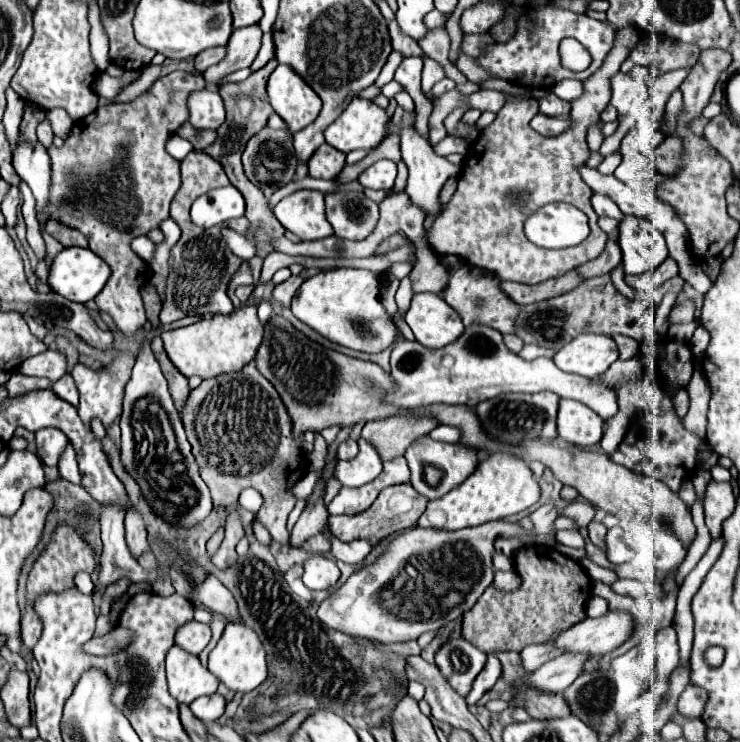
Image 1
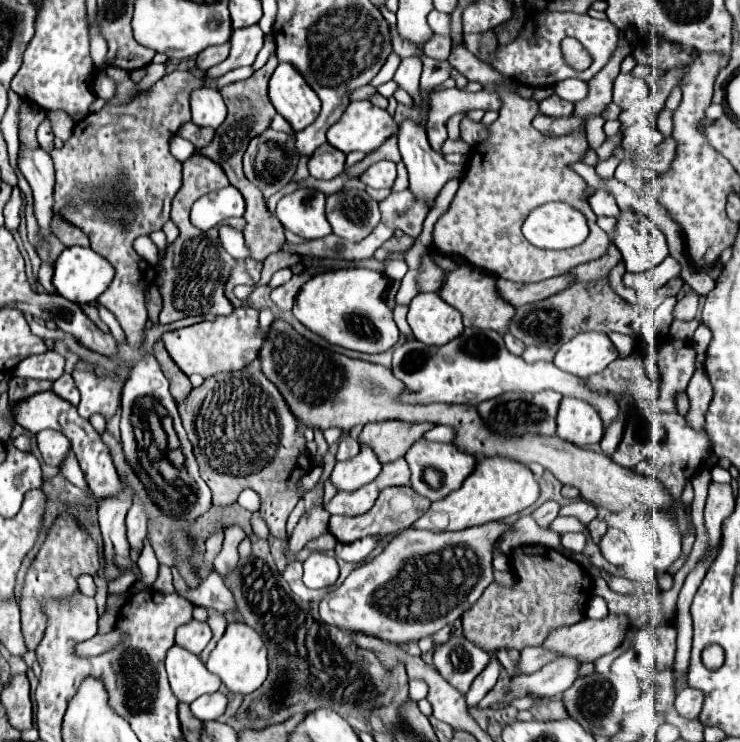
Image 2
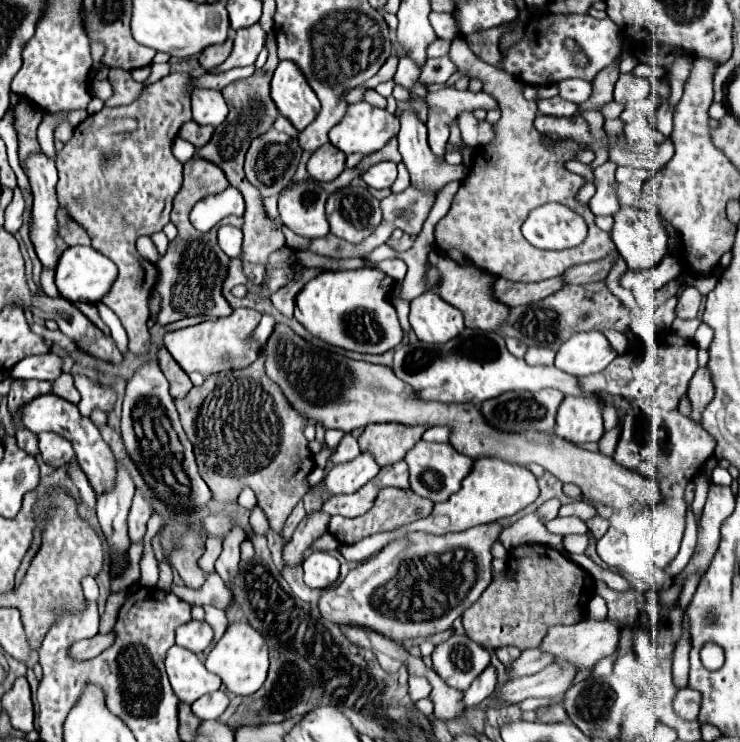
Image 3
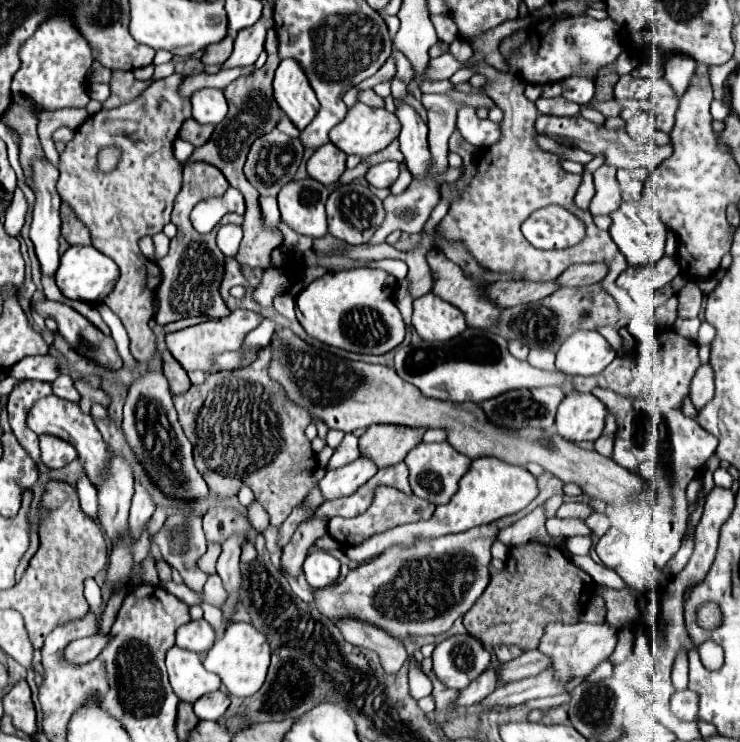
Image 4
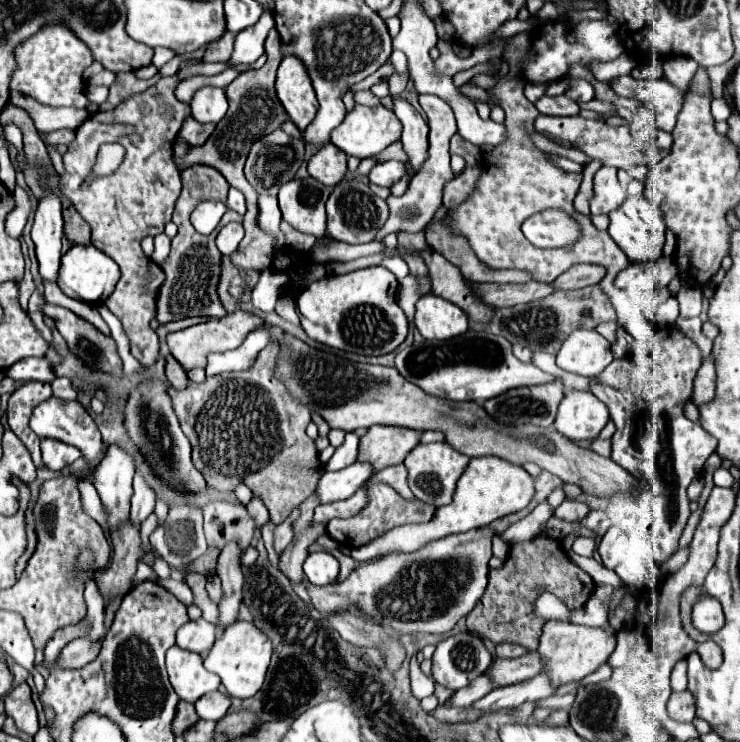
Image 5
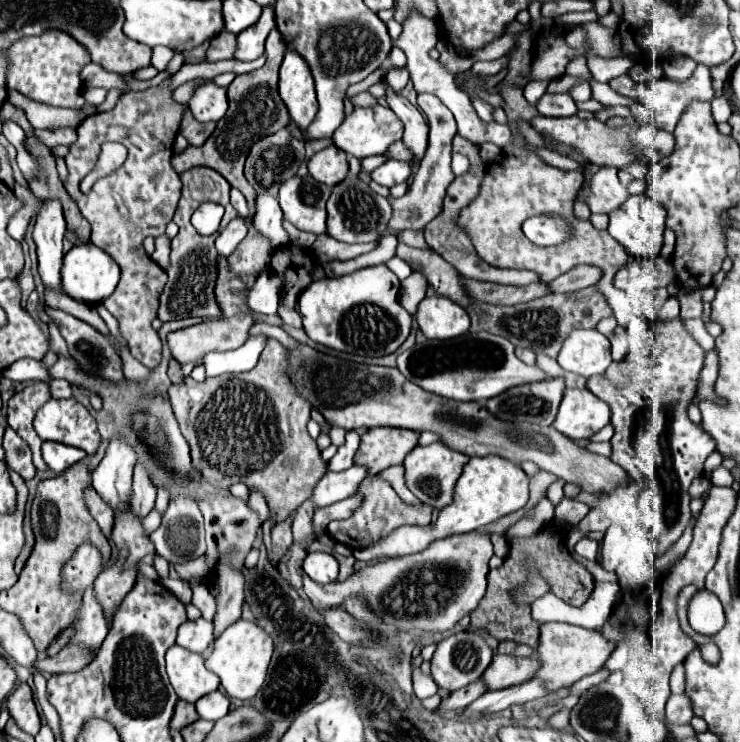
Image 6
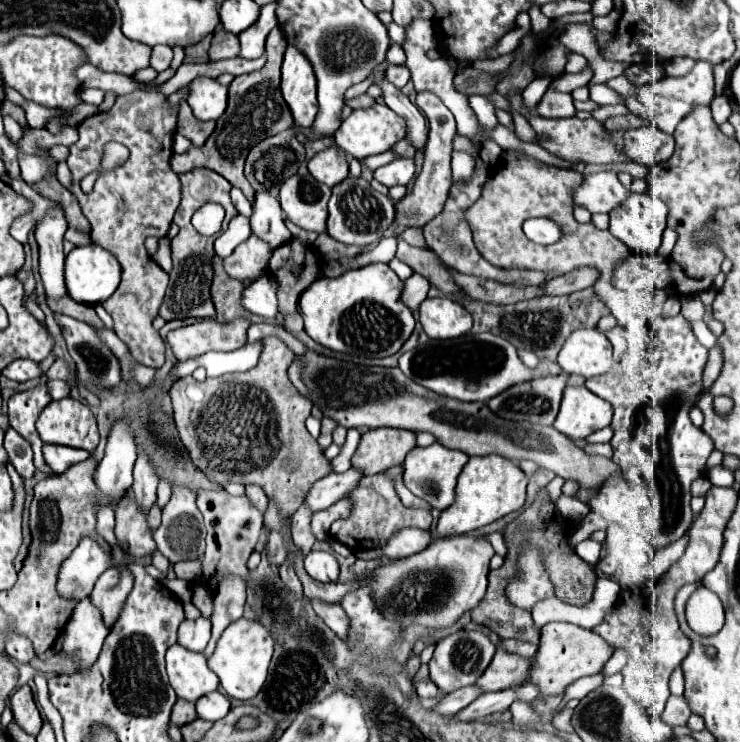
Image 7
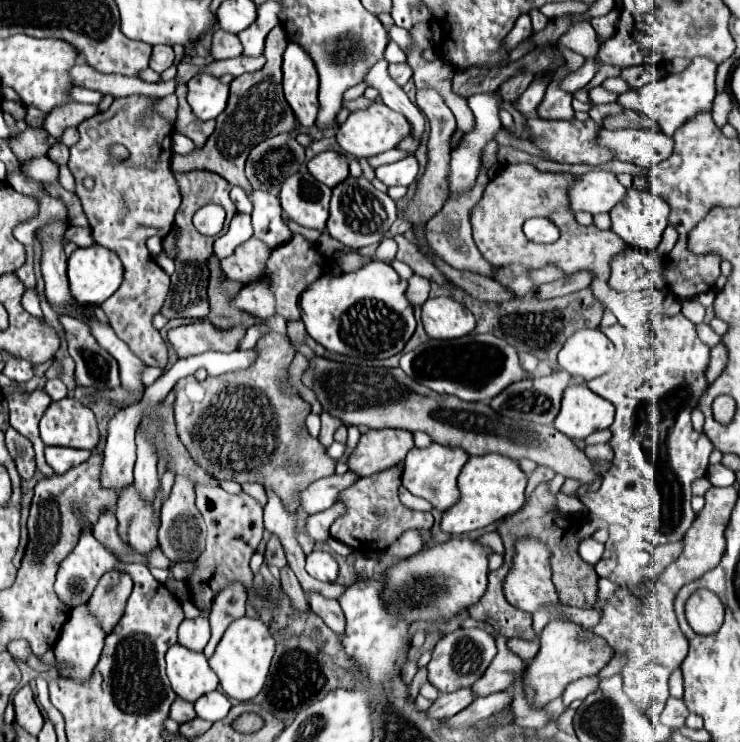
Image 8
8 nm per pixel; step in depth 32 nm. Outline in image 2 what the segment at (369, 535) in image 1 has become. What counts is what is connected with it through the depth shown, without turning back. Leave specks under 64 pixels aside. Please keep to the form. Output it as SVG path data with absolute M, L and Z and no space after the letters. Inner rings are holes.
M390 486L384 488L376 500L376 504L360 516L330 516L328 530L334 534L336 540L342 542L354 542L366 536L382 536L382 534L394 534L400 530L410 528L426 510L428 510L430 500L416 494L410 486Z

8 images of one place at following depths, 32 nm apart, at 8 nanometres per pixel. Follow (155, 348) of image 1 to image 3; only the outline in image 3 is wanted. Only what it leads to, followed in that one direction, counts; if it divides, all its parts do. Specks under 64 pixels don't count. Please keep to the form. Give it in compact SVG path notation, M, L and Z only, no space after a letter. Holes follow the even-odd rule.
M164 346L158 348L158 362L160 362L160 368L162 368L164 376L170 382L170 394L174 398L184 398L192 388L192 382L190 382L188 374L172 360L170 352Z

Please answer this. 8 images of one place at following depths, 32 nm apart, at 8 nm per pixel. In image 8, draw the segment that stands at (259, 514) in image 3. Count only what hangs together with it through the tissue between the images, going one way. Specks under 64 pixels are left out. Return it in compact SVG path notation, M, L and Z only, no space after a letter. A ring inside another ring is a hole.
M244 484L242 488L244 488L244 492L246 492L248 496L252 496L258 504L262 504L262 508L266 506L266 492L264 492L264 488L262 488L260 484Z

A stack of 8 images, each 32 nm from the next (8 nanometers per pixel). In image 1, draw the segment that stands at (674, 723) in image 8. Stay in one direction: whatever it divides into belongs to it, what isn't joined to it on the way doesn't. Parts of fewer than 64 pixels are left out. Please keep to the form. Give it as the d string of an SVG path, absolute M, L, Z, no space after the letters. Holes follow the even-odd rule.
M688 686L682 694L680 694L680 700L678 700L678 712L682 716L702 716L704 712L704 706L706 706L706 700L708 700L708 692L700 686Z

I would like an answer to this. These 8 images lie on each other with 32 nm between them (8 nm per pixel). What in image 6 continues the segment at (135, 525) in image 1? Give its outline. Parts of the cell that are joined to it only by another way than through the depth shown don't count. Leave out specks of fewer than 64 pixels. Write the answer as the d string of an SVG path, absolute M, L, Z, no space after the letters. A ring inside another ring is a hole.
M140 464L134 470L134 492L132 492L132 512L138 518L146 518L154 508L156 488Z

